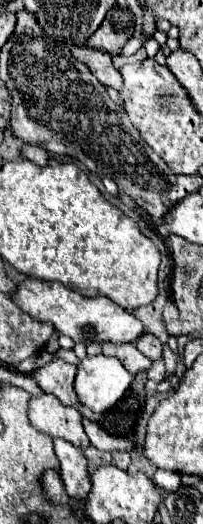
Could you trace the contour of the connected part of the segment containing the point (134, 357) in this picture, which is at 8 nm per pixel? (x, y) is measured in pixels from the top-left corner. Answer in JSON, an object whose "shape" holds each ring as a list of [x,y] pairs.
{"shape":[[[102,342],[102,354],[106,356],[116,356],[124,368],[130,372],[130,374],[138,374],[138,372],[144,372],[150,368],[152,360],[146,358],[138,348],[136,344],[110,344],[110,342]]]}

